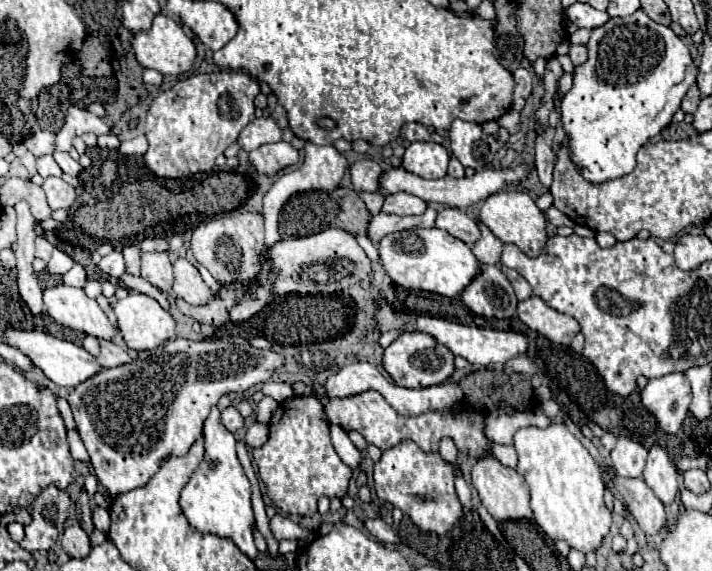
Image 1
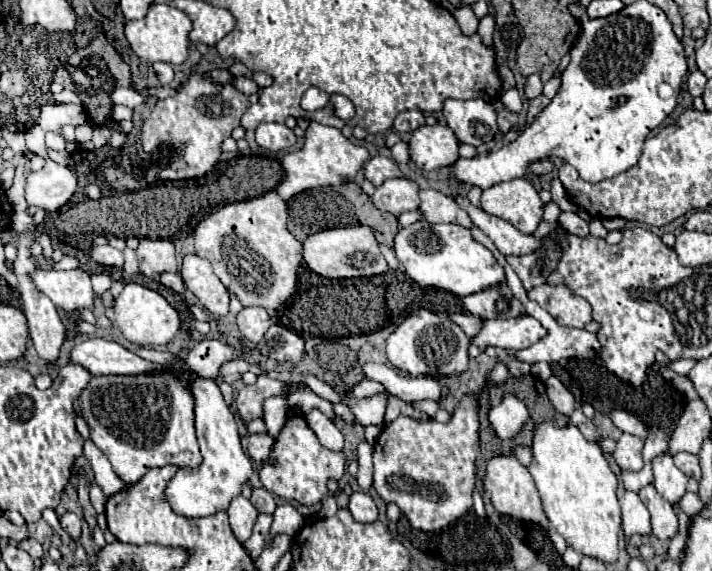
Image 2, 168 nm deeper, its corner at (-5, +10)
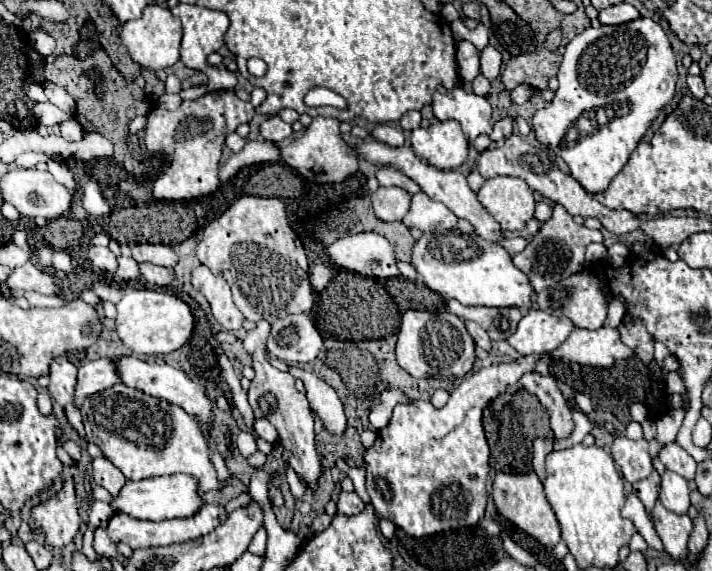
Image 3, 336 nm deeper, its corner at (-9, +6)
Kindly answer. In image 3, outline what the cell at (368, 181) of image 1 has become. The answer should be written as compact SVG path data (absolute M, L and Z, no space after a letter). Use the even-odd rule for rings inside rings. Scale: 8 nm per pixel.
M392 166L378 168L376 178L378 178L380 186L398 186L398 188L406 190L408 194L418 194L420 192L420 186L414 180L410 180L408 176L404 176L400 170L396 170Z

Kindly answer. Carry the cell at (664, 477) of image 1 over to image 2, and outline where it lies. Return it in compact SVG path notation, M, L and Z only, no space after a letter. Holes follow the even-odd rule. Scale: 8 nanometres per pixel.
M658 454L652 460L652 470L654 470L654 486L656 490L670 502L678 502L684 492L686 492L686 474L674 466L674 460L670 454Z

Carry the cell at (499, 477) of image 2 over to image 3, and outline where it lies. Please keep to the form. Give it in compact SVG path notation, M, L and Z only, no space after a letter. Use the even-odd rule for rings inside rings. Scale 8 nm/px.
M498 472L496 478L494 478L492 496L494 496L498 512L506 520L516 524L520 530L524 530L526 534L536 538L542 546L554 548L560 542L560 524L556 520L556 514L552 512L550 502L546 500L544 486L542 486L540 478L534 472L530 472L530 474L504 474L504 472Z

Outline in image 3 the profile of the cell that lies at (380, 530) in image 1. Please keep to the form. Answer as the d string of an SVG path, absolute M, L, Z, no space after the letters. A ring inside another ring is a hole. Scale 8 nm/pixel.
M340 492L338 494L338 512L336 514L358 514L364 510L364 502L358 498L356 492Z

